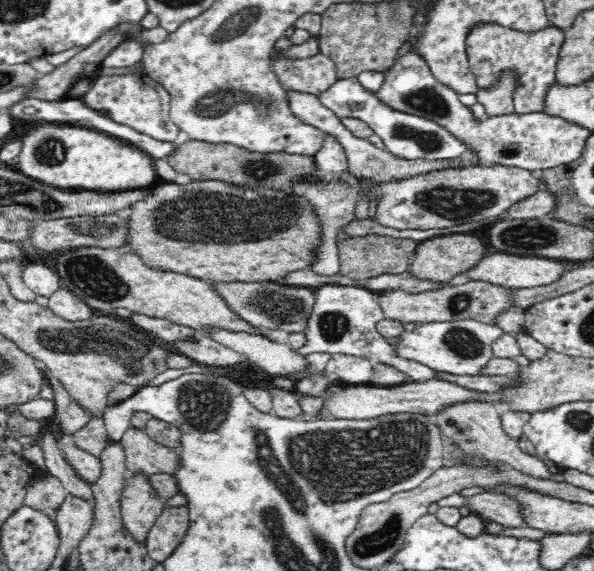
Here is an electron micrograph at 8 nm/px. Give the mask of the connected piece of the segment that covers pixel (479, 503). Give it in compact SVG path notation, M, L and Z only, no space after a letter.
M452 492L439 499L437 504L442 507L468 507L471 513L485 521L496 521L503 527L526 526L522 521L519 505L513 499L498 493L482 492L467 496L462 492Z

